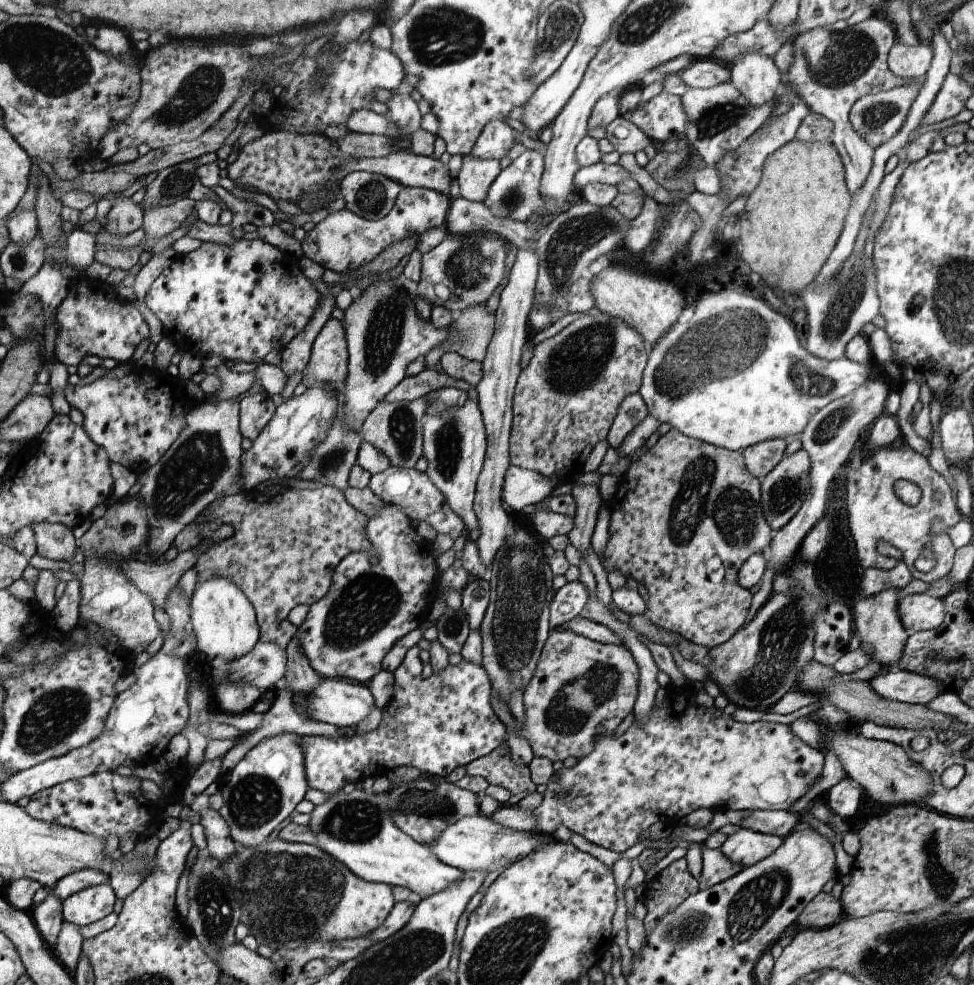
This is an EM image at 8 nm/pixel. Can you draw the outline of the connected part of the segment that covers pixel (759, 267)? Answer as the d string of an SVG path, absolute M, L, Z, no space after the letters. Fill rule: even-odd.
M792 140L778 148L765 164L765 175L748 196L744 210L737 215L742 240L742 258L758 272L772 288L790 294L801 294L818 276L838 242L851 206L851 194L846 186L843 162L832 143Z

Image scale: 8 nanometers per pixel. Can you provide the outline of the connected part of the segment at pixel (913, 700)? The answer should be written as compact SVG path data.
M891 670L885 676L876 675L869 683L872 692L884 700L904 704L926 705L942 693L936 678L914 672Z

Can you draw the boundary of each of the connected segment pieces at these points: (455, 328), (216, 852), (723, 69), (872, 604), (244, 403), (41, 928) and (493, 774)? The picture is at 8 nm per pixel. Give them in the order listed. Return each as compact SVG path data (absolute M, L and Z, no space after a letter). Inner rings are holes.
M476 304L455 314L449 339L424 356L425 368L436 370L447 352L482 363L494 334L494 316L495 312L490 312L485 304Z
M198 794L190 808L197 809L200 813L200 823L206 832L206 842L212 857L219 862L228 862L236 852L242 850L242 846L232 840L230 828L219 812L212 810L209 805L208 794Z
M714 58L698 59L680 73L680 80L694 89L708 89L731 81L731 70Z
M888 588L861 600L854 608L854 628L856 629L854 634L860 638L860 646L864 648L864 652L870 658L878 660L882 666L890 666L900 660L904 644L911 633L902 625L902 620L898 616L898 604L900 604L898 590Z
M265 390L253 391L241 397L239 402L239 428L243 438L254 438L266 428L277 407Z
M54 885L50 889L44 901L34 908L31 919L41 937L44 938L45 945L52 950L52 955L56 958L53 947L56 945L56 938L64 921L63 903L54 893Z
M507 743L465 767L467 776L484 778L488 784L500 786L508 790L512 796L536 791L537 784L534 784L530 766L515 763L510 756L510 747Z

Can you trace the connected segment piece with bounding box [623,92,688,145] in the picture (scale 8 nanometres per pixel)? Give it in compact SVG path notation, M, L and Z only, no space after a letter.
M661 92L636 110L628 110L623 118L632 120L659 145L667 140L684 137L684 130L688 126L686 116L688 114L682 108L680 97Z

